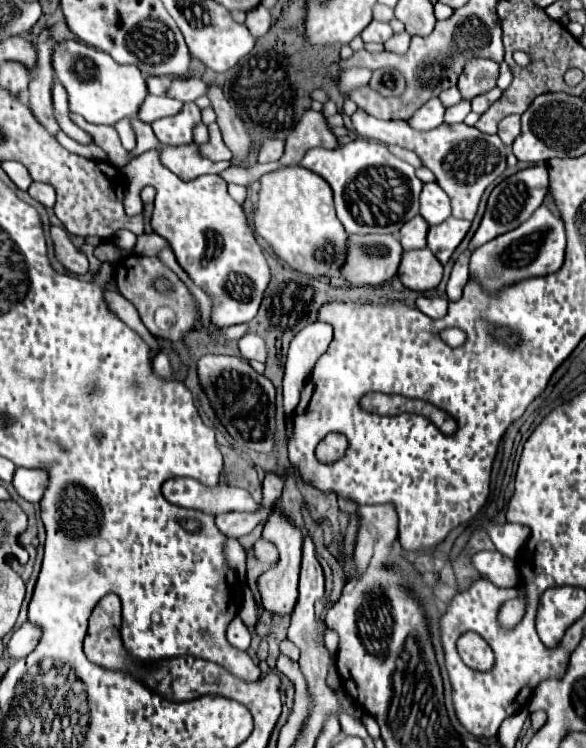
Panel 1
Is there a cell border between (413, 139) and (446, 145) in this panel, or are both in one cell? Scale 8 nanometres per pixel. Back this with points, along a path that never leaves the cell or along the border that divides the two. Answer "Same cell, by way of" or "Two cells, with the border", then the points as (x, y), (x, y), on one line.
Same cell, by way of (421, 146), (431, 144)

